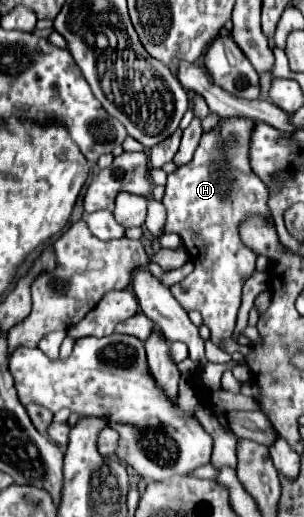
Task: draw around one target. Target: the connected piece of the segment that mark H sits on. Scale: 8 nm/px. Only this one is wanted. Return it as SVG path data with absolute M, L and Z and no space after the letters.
M247 117L221 119L221 125L203 133L193 159L169 175L167 189L163 195L163 205L167 209L163 233L177 233L195 265L193 275L187 275L181 283L173 285L171 293L183 309L201 313L203 323L211 329L211 339L215 345L219 345L223 339L229 339L233 335L237 311L241 305L241 289L245 281L253 275L255 261L257 261L257 253L241 241L239 225L251 215L261 215L271 221L271 213L267 207L269 191L265 189L261 179L251 171L249 165L249 143L251 143L253 127L255 121Z

